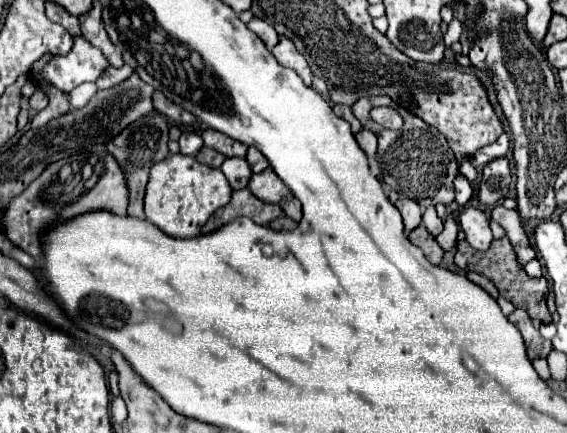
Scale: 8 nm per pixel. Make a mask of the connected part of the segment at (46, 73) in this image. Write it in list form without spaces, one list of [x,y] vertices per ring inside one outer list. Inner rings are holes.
[[[78,35],[74,37],[74,45],[68,55],[52,55],[52,59],[42,67],[40,75],[30,73],[30,79],[34,83],[44,81],[64,93],[70,93],[80,83],[94,83],[106,67],[110,67],[110,63],[100,49]]]

